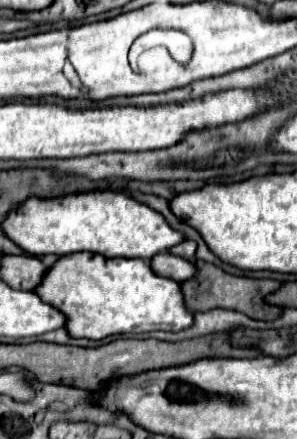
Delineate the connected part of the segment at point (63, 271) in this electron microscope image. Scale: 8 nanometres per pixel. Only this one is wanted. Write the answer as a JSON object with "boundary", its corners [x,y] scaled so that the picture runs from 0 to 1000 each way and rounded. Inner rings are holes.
{"boundary":[[[229,579],[175,601],[175,615],[162,615],[162,633],[148,633],[135,661],[114,665],[168,697],[189,697],[189,706],[202,706],[229,724],[229,733],[215,733],[215,747],[242,770],[343,774],[377,761],[478,761],[512,752],[599,756],[646,743],[646,711],[620,697],[599,642],[519,624],[505,601],[471,588],[337,588],[337,579]]]}

